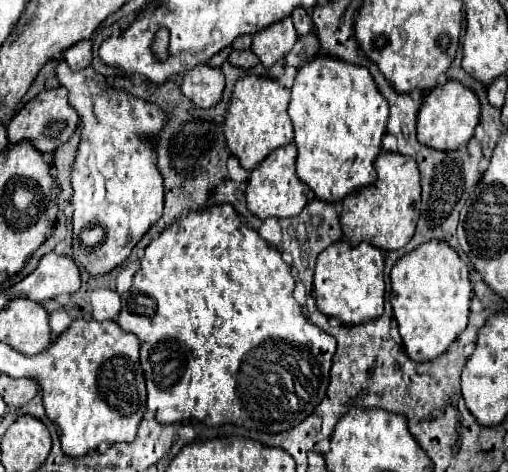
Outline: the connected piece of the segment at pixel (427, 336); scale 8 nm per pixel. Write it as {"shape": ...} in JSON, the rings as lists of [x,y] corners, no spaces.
{"shape":[[[430,241],[422,247],[416,247],[412,253],[400,257],[390,271],[390,303],[394,309],[394,319],[398,323],[398,331],[402,337],[402,345],[406,355],[412,361],[430,361],[442,355],[452,341],[466,329],[470,299],[472,299],[472,283],[468,279],[468,267],[458,257],[458,253],[446,241]]]}

